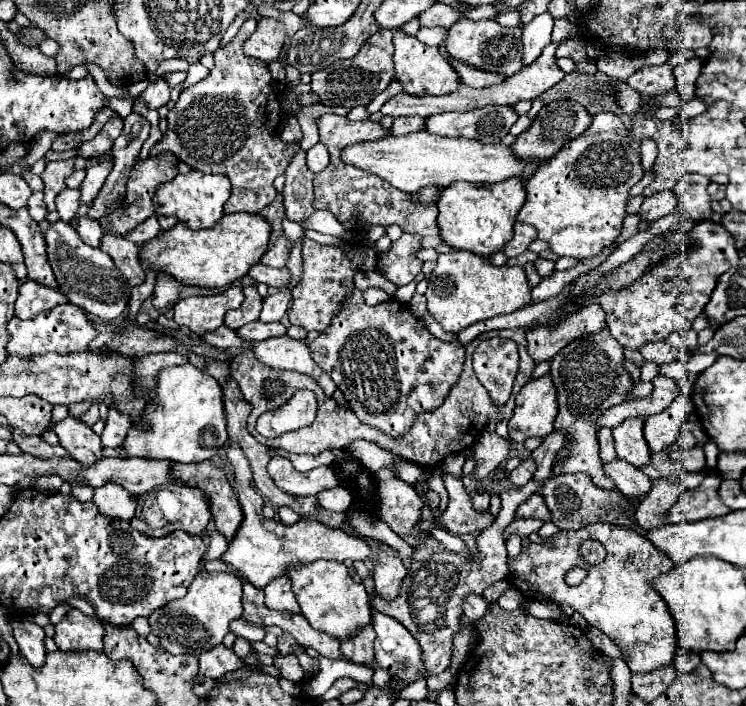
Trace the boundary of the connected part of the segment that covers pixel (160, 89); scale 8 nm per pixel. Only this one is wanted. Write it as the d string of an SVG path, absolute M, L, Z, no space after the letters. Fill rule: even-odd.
M156 79L146 87L146 91L132 97L132 103L136 103L136 101L146 103L146 107L150 107L150 109L160 109L160 107L168 105L168 101L170 101L170 87L166 85L164 79Z

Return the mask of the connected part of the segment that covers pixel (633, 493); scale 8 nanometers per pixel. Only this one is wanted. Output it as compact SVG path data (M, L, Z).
M616 459L612 463L604 463L604 471L616 483L616 489L620 493L624 493L626 497L644 497L652 489L650 477L646 477L638 467L624 463L622 459Z

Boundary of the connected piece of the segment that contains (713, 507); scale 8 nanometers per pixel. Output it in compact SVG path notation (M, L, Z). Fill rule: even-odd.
M710 475L696 489L682 491L680 503L672 505L666 515L666 523L694 523L700 519L726 515L730 509L724 507L718 499L718 485L720 479L716 475Z

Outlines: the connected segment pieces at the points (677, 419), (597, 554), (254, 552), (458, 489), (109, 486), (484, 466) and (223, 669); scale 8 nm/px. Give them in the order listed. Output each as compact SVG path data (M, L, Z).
M688 381L688 391L680 391L668 409L664 409L662 413L652 415L644 421L644 437L652 451L666 451L678 439L680 425L684 423L686 415L692 409L692 385Z
M584 541L580 545L580 555L588 561L588 563L600 563L606 557L606 549L598 543L598 541Z
M228 439L226 443L226 457L234 467L234 487L236 495L240 499L242 511L244 511L244 523L240 525L240 531L236 533L234 541L228 545L228 551L222 555L226 563L230 563L236 571L242 573L246 581L250 581L254 587L264 589L274 577L286 575L290 567L308 565L318 559L332 559L344 563L346 559L352 561L366 561L370 557L370 545L366 537L350 535L338 527L324 525L316 519L300 519L292 527L284 527L278 521L268 521L262 517L262 495L252 487L252 469L248 463L248 457L244 455L242 447Z
M444 475L444 485L448 489L450 501L448 507L442 515L440 521L436 521L440 527L452 531L454 535L464 535L464 533L472 533L472 531L482 531L486 527L492 525L494 517L492 515L482 515L478 511L474 511L472 501L468 497L468 493L462 487L462 481L456 475Z
M106 483L102 487L94 489L92 501L96 503L98 511L108 517L118 517L130 521L136 509L136 497L130 495L124 487L118 483Z
M480 437L474 445L474 477L478 481L488 479L490 473L508 459L510 445L500 437Z
M216 645L210 651L200 655L198 673L212 677L212 679L220 679L228 671L236 671L242 667L246 667L246 665L242 663L242 659L232 649L224 647L224 645Z

